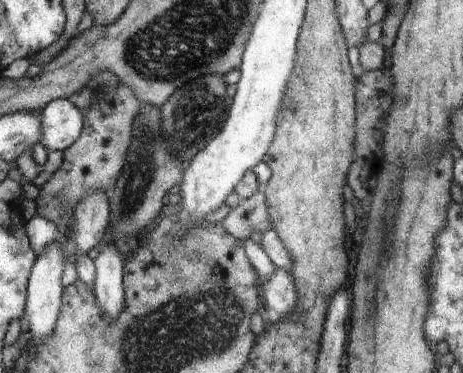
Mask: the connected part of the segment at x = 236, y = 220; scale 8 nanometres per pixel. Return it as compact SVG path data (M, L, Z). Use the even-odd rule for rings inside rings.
M260 189L253 196L241 199L235 208L230 209L221 225L233 238L243 240L250 238L253 232L263 234L265 230L272 228L264 196L264 191Z

